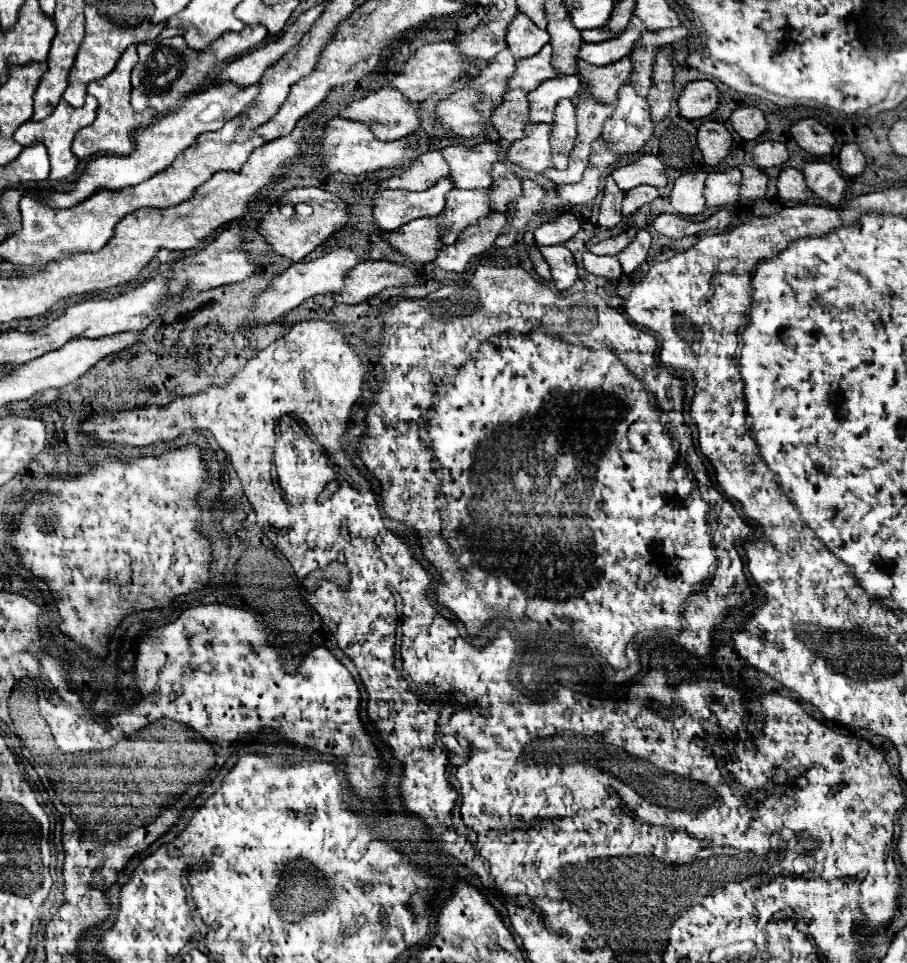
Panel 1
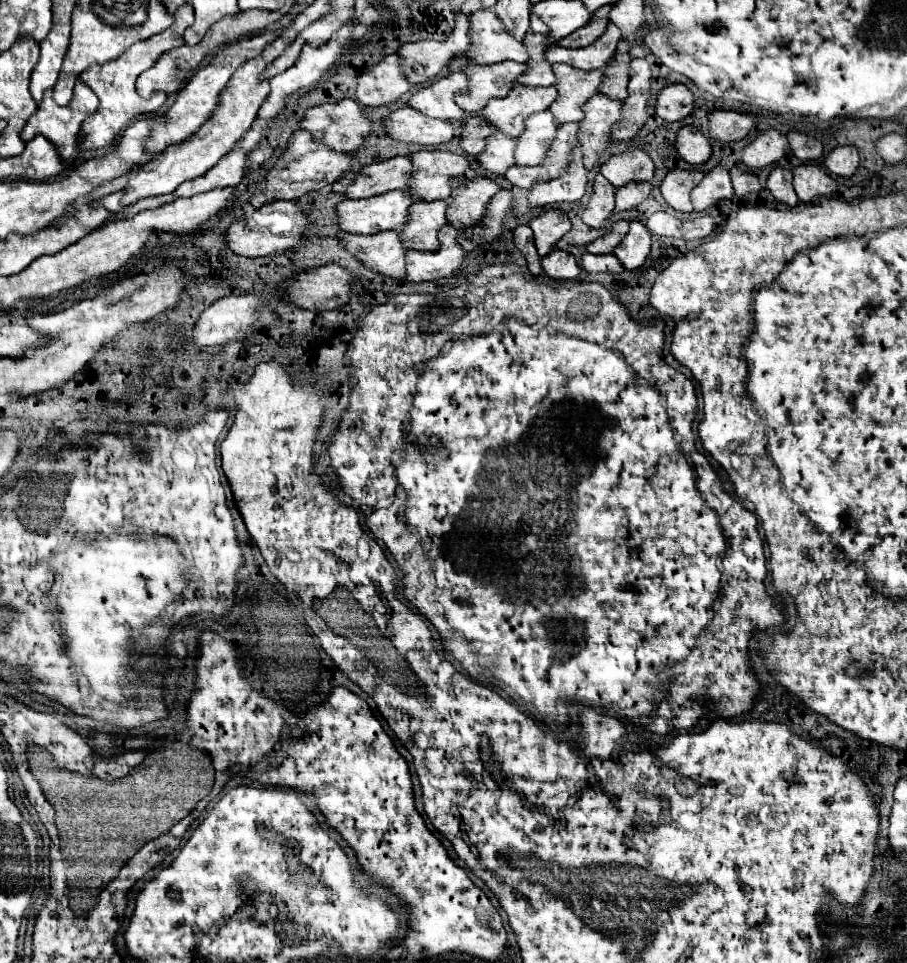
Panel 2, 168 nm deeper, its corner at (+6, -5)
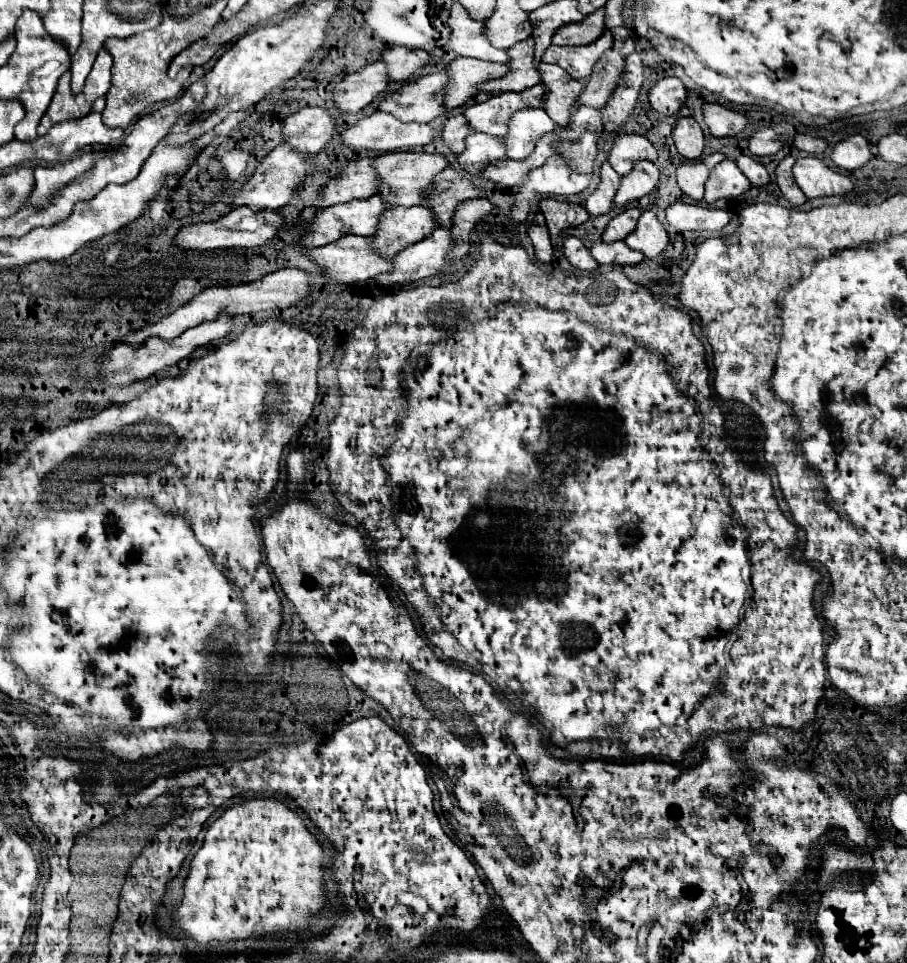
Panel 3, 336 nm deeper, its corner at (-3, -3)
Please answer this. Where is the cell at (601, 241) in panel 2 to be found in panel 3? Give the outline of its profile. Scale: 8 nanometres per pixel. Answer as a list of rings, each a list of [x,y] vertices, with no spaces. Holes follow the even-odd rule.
[[[628,208],[628,210],[624,210],[622,214],[614,216],[614,218],[608,222],[608,226],[606,226],[604,234],[602,234],[602,240],[604,240],[604,242],[624,240],[624,238],[636,228],[640,214],[642,214],[640,208]]]

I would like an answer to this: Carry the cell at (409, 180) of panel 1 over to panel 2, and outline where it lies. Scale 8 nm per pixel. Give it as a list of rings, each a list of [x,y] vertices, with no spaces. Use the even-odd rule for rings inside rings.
[[[395,156],[387,162],[365,166],[351,182],[349,198],[371,198],[389,190],[407,190],[411,182],[413,162],[409,156]]]

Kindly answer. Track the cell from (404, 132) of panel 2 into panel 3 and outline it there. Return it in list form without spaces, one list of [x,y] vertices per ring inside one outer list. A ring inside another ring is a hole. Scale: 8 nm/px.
[[[374,112],[368,118],[346,126],[340,132],[340,144],[350,150],[376,150],[376,152],[396,152],[404,148],[424,146],[436,138],[430,124],[404,124],[392,114]]]

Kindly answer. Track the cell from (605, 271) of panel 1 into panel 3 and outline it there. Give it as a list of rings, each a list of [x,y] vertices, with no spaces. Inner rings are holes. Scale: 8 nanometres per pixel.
[[[624,240],[616,244],[604,244],[596,242],[590,248],[592,256],[596,258],[598,264],[616,264],[616,266],[626,266],[626,264],[638,264],[644,260],[642,252],[636,252],[624,244]]]

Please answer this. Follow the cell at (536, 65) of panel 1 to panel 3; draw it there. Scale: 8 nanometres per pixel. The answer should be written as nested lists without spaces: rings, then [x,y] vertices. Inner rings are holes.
[[[454,58],[444,72],[448,72],[448,108],[458,108],[466,100],[474,98],[478,94],[476,86],[486,80],[500,78],[510,68],[506,64],[494,64],[478,58]]]

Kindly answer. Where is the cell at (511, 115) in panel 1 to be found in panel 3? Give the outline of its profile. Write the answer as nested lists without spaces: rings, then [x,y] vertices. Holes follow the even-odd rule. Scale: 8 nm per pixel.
[[[456,114],[456,116],[450,116],[446,122],[444,122],[444,128],[442,128],[442,142],[454,152],[454,154],[460,154],[464,150],[464,138],[468,136],[468,122],[462,114]]]

